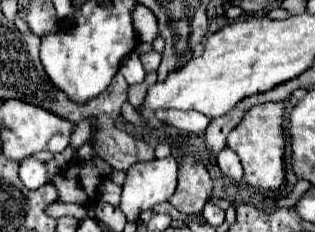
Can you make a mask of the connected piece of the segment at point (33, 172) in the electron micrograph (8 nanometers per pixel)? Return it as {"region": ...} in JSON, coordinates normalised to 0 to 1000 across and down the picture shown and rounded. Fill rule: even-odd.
{"region":[[[79,681],[60,716],[60,767],[67,767],[73,802],[86,802],[92,819],[111,819],[149,784],[156,750],[149,750],[149,724],[137,716],[130,690]]]}

